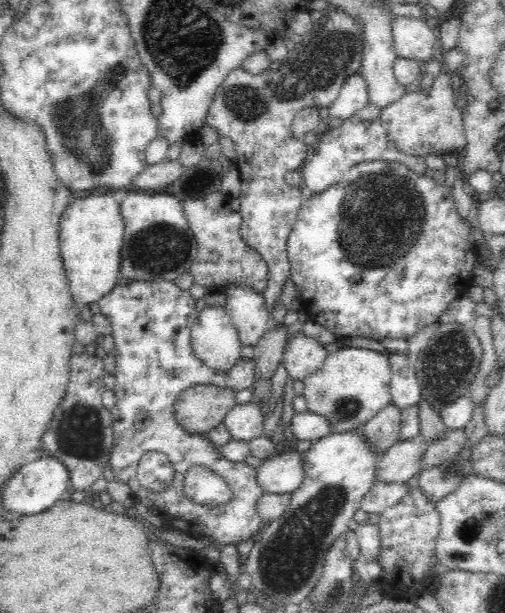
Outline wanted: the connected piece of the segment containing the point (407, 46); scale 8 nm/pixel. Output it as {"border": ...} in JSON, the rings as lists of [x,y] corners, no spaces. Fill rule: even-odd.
{"border":[[[393,16],[392,38],[398,57],[427,61],[433,57],[436,27],[419,18]]]}

